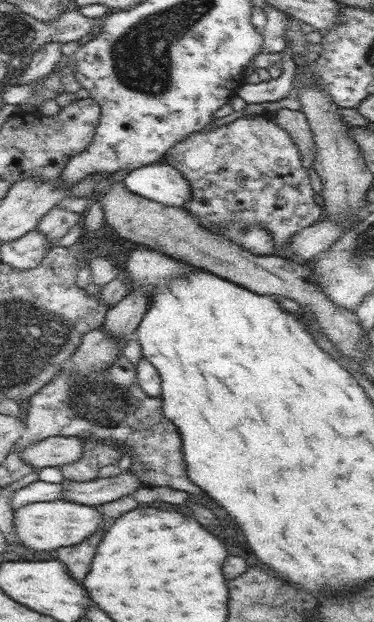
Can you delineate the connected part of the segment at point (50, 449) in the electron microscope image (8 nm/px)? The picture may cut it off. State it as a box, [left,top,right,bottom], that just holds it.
[20,436,84,470]

